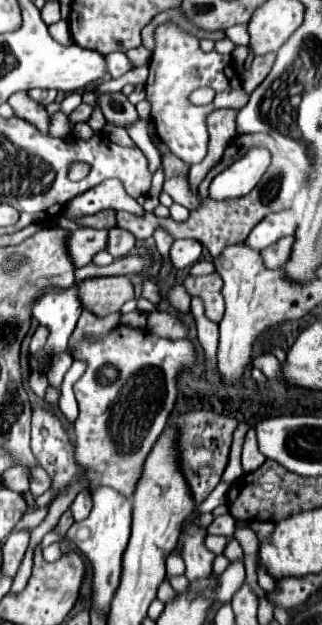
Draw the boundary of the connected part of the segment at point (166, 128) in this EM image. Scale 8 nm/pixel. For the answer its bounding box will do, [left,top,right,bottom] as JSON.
[146,24,248,164]

